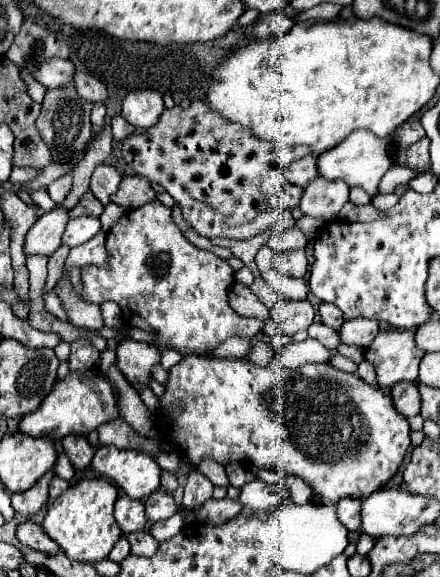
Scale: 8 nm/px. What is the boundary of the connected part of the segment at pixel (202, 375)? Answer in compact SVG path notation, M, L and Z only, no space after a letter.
M185 356L179 364L175 364L169 370L169 380L165 384L165 392L163 396L159 396L159 404L161 404L161 420L163 420L163 428L165 432L165 440L179 452L179 456L183 460L187 460L189 464L193 464L195 468L201 464L201 460L205 458L213 458L215 462L227 466L229 462L245 462L251 468L265 468L265 470L283 470L285 474L297 476L301 480L305 480L313 494L323 502L323 504L337 504L341 498L367 498L369 494L373 494L375 490L379 490L387 480L391 480L397 472L397 468L403 462L403 456L409 448L409 424L407 420L395 412L389 394L385 394L379 388L373 388L369 384L365 384L357 374L347 374L341 370L335 370L331 364L305 364L301 368L295 370L287 370L287 368L279 368L273 362L267 366L257 366L253 362L249 362L247 358L217 358L217 356Z

